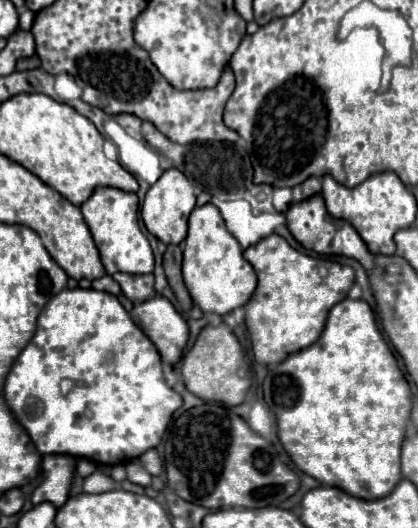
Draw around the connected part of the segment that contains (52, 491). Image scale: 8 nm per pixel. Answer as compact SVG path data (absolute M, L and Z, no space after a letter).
M49 454L43 458L43 484L33 492L31 502L41 504L43 500L51 500L57 508L63 506L69 498L69 488L75 472L75 458L63 454Z

